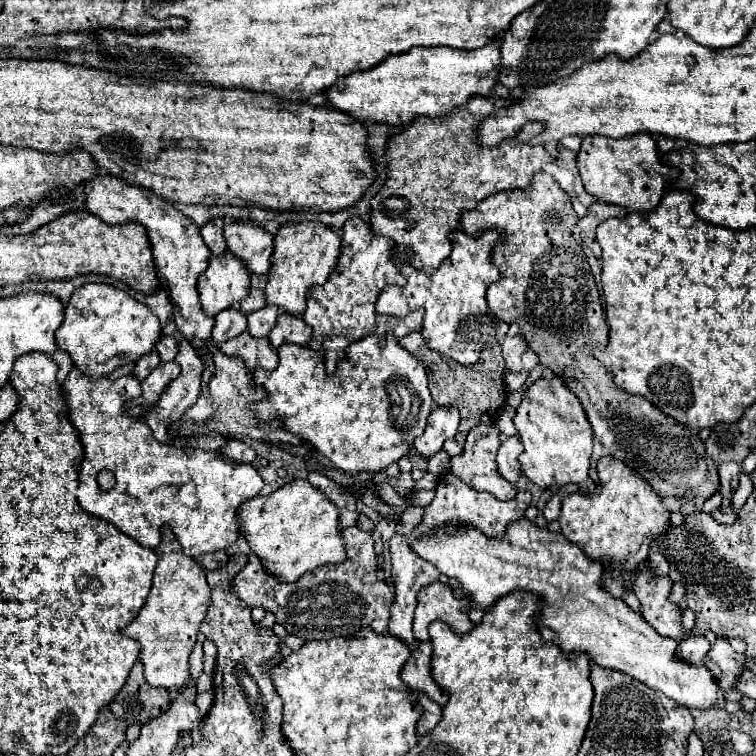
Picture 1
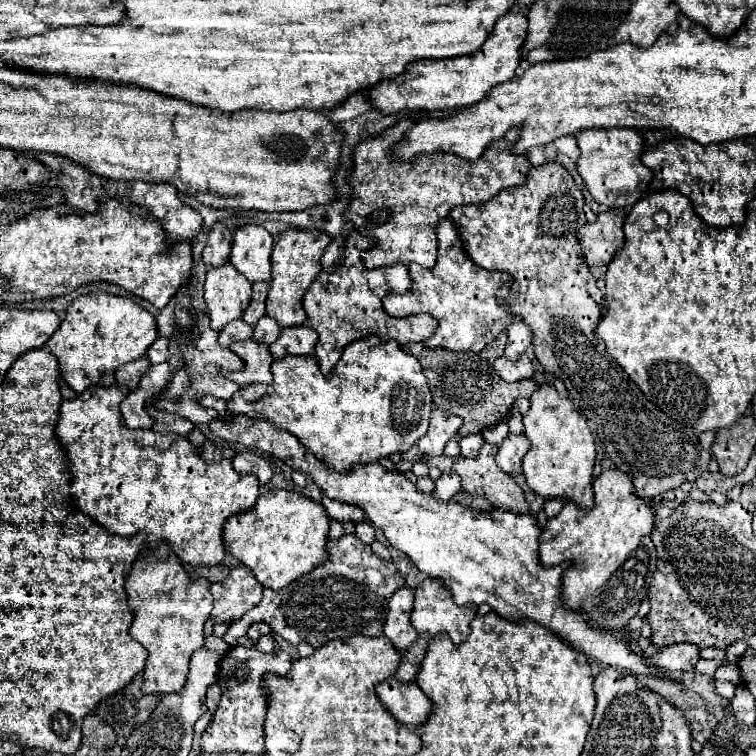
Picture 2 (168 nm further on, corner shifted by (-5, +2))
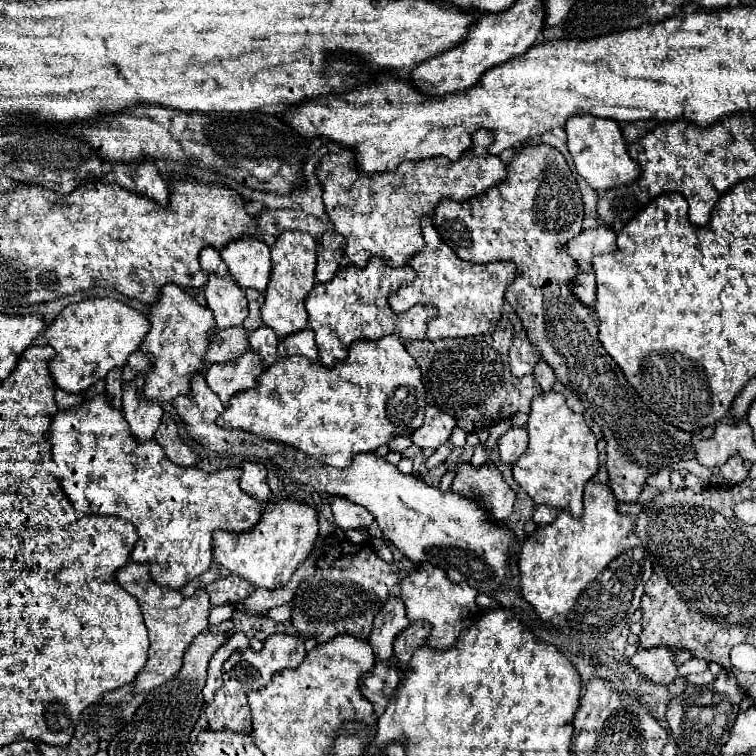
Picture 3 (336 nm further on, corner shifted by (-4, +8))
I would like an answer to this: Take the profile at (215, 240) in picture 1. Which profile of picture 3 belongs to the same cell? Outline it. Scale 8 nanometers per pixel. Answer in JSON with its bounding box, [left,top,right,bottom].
[199,246,229,276]

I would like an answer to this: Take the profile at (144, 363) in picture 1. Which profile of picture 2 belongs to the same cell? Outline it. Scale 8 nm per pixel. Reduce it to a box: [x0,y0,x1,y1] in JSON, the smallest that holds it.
[114,356,150,390]

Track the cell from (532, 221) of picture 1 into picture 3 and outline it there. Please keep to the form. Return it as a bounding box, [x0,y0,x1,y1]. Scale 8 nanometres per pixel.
[435,144,691,502]

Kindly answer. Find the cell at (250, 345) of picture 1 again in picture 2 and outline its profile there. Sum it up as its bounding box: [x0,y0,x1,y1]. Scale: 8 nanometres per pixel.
[224,340,274,388]

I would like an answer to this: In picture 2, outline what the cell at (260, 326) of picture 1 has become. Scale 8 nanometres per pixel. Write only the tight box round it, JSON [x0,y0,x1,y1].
[254,316,280,344]

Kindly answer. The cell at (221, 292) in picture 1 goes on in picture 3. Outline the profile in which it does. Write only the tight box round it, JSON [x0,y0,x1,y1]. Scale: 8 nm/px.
[205,274,247,328]

